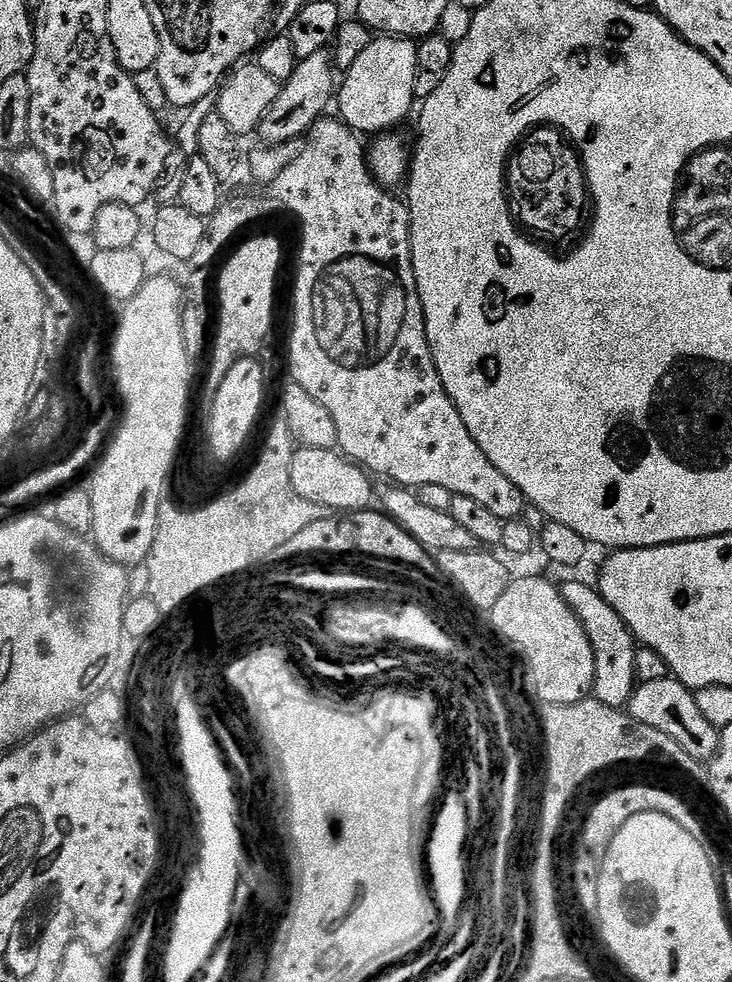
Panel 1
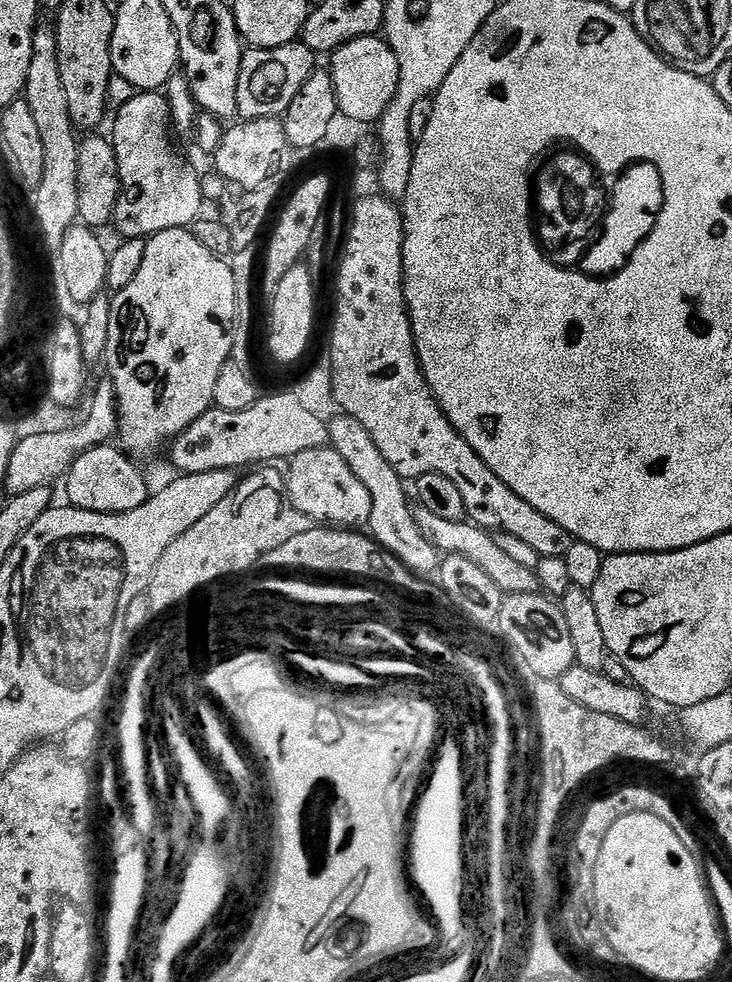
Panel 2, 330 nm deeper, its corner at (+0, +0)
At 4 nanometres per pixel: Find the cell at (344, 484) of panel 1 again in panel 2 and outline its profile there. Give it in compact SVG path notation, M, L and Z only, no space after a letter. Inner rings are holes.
M331 448L302 450L302 454L292 457L286 464L288 481L288 501L302 514L320 526L339 526L345 530L367 525L372 513L370 490L346 466L346 458Z

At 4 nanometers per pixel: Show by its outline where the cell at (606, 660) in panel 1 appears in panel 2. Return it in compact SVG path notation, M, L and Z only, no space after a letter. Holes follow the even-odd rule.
M417 507L414 512L414 524L419 532L428 539L441 554L461 555L468 558L488 575L504 593L505 596L517 596L527 592L539 593L541 591L538 582L538 574L534 568L520 564L515 558L507 556L506 553L498 547L495 535L489 532L487 528L479 528L478 525L459 520L458 522L446 522L438 518L431 510Z

